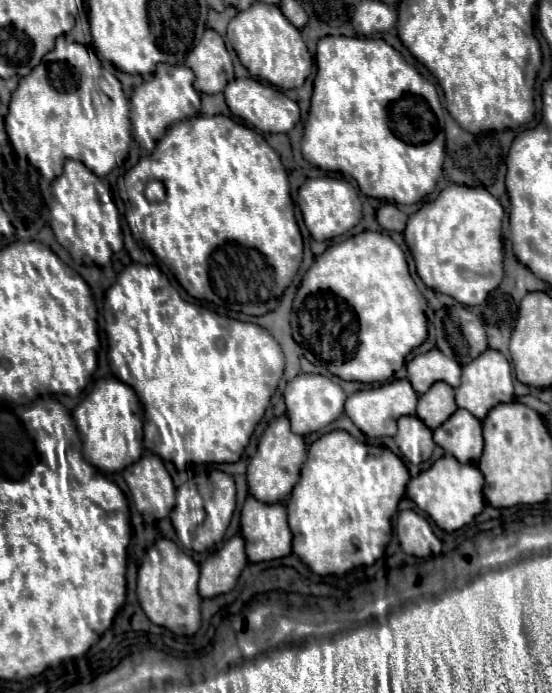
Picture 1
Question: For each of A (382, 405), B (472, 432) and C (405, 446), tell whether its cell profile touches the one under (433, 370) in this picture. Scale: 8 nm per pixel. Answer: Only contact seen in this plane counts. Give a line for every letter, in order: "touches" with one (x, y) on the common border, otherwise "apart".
A: touches (411, 385)
B: apart
C: apart

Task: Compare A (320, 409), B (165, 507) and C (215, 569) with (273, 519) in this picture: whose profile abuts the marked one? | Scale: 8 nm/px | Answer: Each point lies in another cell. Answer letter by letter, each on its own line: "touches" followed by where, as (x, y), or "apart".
A: apart
B: apart
C: touches (244, 547)

